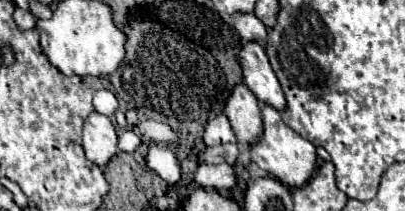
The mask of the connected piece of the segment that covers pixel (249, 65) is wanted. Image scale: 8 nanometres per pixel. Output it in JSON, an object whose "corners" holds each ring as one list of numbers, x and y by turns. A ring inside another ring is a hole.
{"corners":[[247,41,241,47,237,61,243,69,245,85,257,95,257,99,273,105,275,109,285,109,283,89,281,89,271,65,269,65,269,59,267,59,261,43]]}

